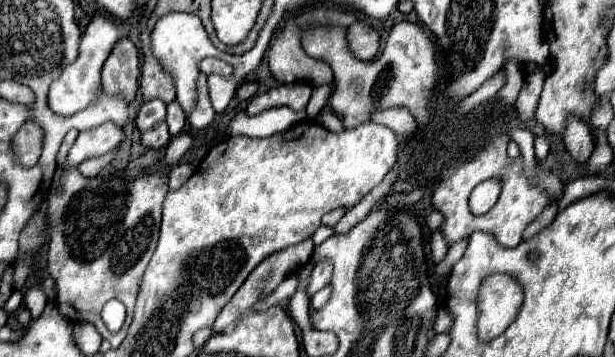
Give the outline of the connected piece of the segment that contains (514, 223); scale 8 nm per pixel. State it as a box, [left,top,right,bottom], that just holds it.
[432,134,558,248]

